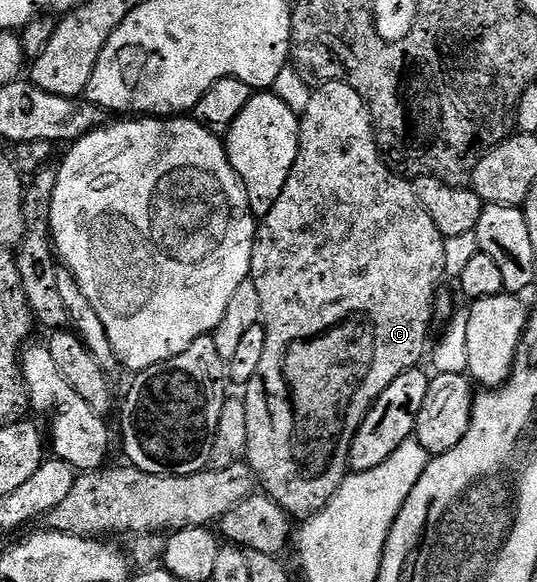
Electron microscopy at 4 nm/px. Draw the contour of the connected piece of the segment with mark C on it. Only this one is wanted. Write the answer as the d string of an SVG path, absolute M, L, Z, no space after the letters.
M341 80L339 82L326 82L317 85L310 96L310 104L306 104L306 112L299 115L300 120L300 147L298 148L298 156L294 160L294 168L290 172L290 176L286 180L286 188L282 188L282 196L278 196L278 200L274 200L274 208L270 208L270 212L265 218L259 219L256 227L256 243L252 249L252 272L250 281L254 284L254 288L258 288L258 300L262 300L262 312L260 313L260 321L266 332L266 352L262 352L262 360L258 363L258 372L254 372L254 376L248 381L247 386L243 387L242 397L246 404L246 440L248 441L248 452L246 455L247 465L252 467L252 473L262 485L263 493L272 498L278 505L282 507L293 519L307 520L312 518L322 508L326 508L326 504L330 504L332 498L337 497L340 492L340 485L346 480L349 473L348 453L350 452L350 444L354 440L354 436L358 432L358 428L362 424L362 420L368 415L368 409L378 400L378 396L382 396L382 392L386 392L386 388L398 376L402 376L402 372L407 370L415 370L421 365L420 357L425 357L428 342L428 324L434 320L434 307L436 305L436 295L440 287L440 281L445 281L444 272L444 237L442 232L438 232L438 227L434 224L434 220L430 220L430 212L426 212L426 208L422 208L422 204L416 195L415 185L407 177L401 176L386 161L380 144L376 140L376 127L372 124L372 114L368 110L368 105L362 100L359 92L348 85L347 82Z

